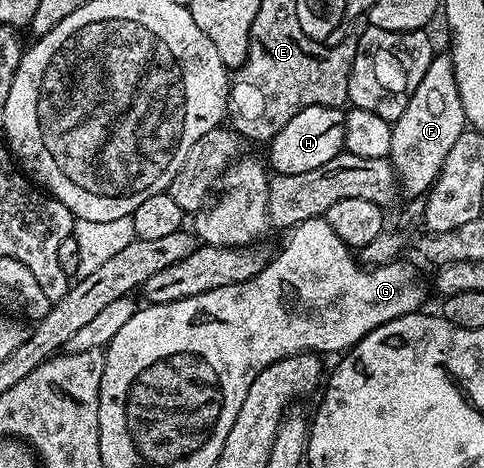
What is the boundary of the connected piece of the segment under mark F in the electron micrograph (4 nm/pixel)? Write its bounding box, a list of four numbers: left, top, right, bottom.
[390,52,467,195]

